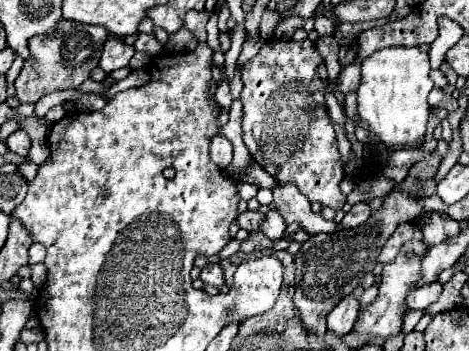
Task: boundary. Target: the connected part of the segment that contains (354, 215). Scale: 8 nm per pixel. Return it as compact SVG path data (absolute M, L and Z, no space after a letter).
M356 203L352 205L352 209L344 215L340 227L346 229L346 227L358 227L362 223L366 223L366 219L370 217L371 209L368 203Z

